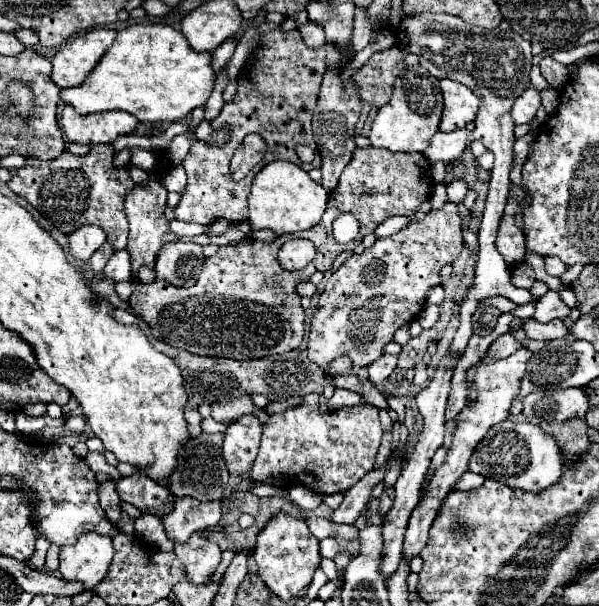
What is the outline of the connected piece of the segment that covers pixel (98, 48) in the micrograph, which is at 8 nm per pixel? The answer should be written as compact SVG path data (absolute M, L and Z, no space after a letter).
M94 28L68 40L52 58L52 80L60 88L80 86L114 40L116 30L110 28Z

